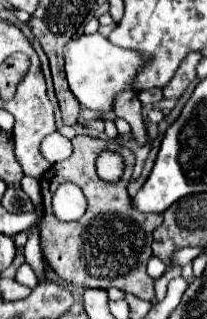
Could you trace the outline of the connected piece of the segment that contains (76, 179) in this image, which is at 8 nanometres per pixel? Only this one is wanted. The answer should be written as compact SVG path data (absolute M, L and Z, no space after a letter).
M75 136L73 140L73 154L53 164L47 174L39 180L43 202L51 200L51 192L63 184L73 182L83 188L87 198L87 212L77 222L59 222L53 216L51 206L45 206L45 218L39 224L39 238L41 250L47 266L59 276L61 280L75 284L75 286L91 286L91 288L119 288L121 292L133 294L143 300L153 300L153 278L147 276L145 268L151 258L151 242L153 230L163 222L161 214L143 214L133 208L131 196L127 194L127 184L133 172L133 166L125 162L123 176L119 182L103 182L97 176L95 160L105 150L115 150L121 154L121 146L113 142L105 142L99 138L89 136Z

